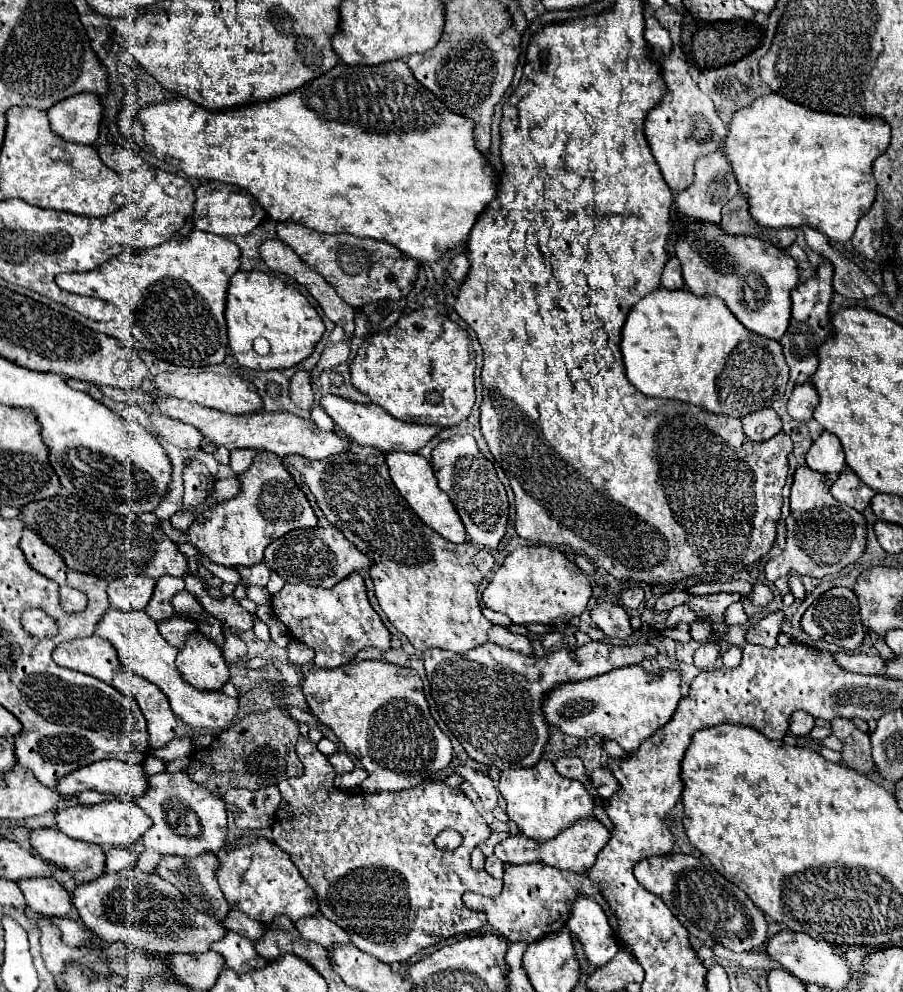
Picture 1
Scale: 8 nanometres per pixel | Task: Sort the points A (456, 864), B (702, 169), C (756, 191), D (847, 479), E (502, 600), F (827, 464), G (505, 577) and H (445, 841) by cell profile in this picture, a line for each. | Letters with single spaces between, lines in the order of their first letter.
A
B
C
D
E G
F
H

